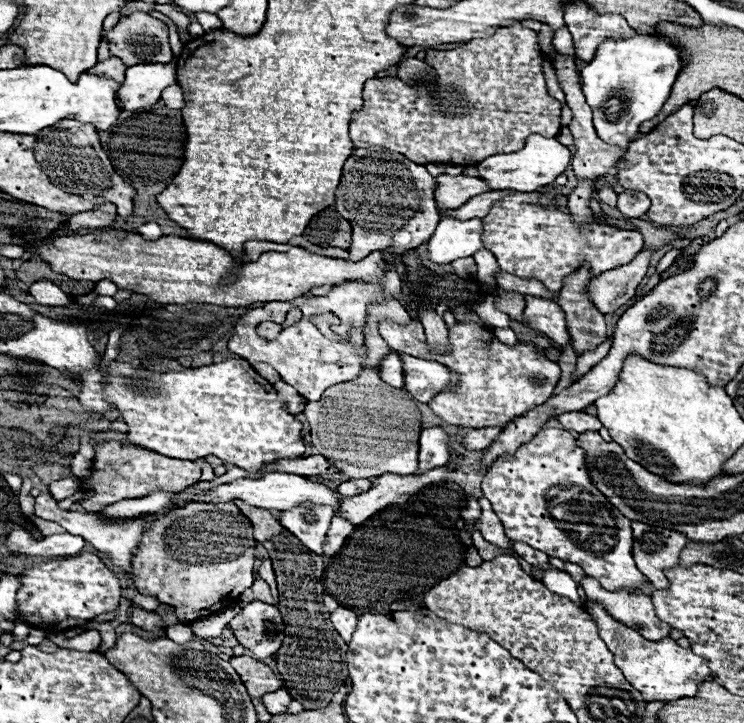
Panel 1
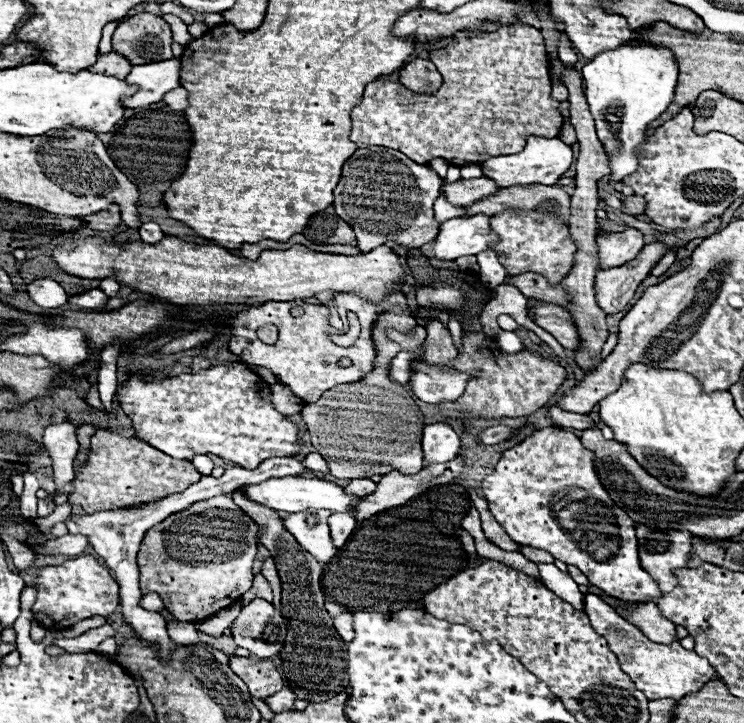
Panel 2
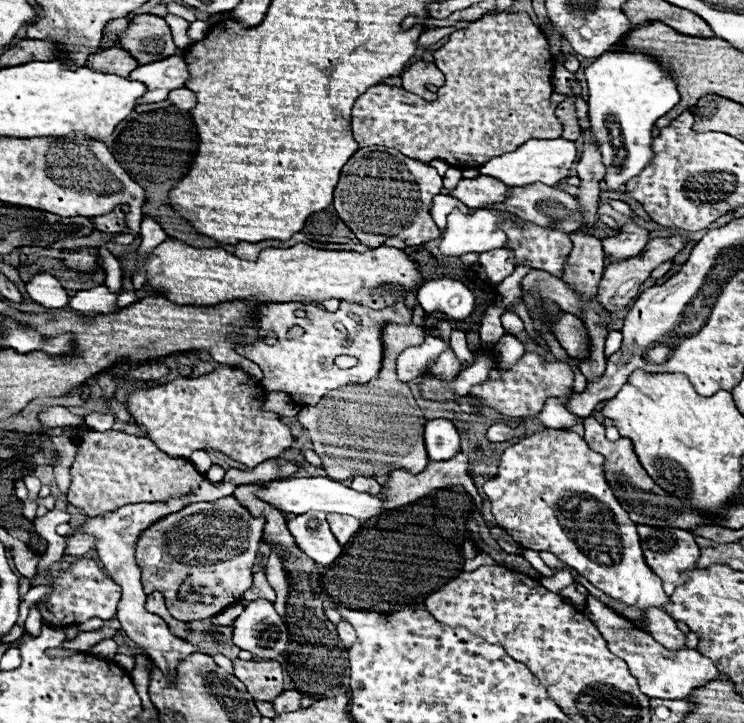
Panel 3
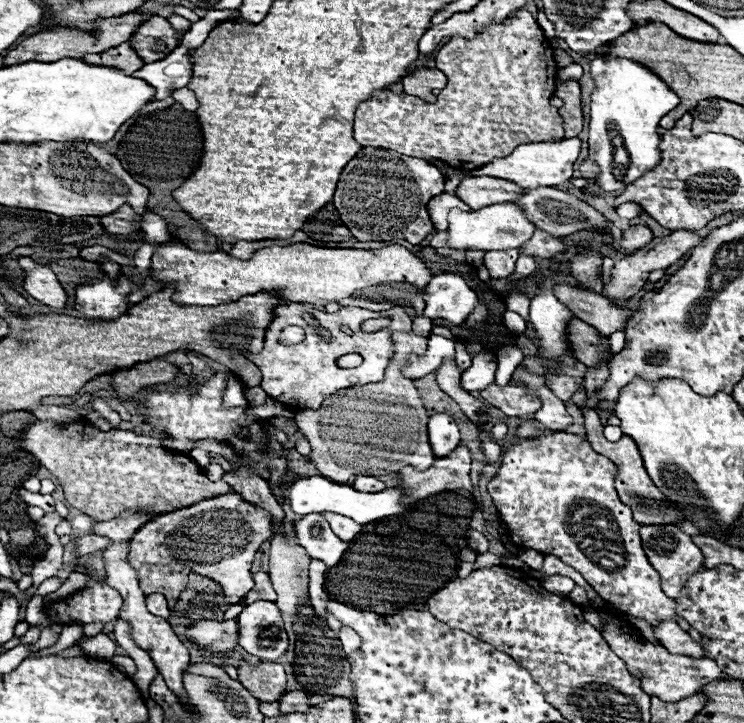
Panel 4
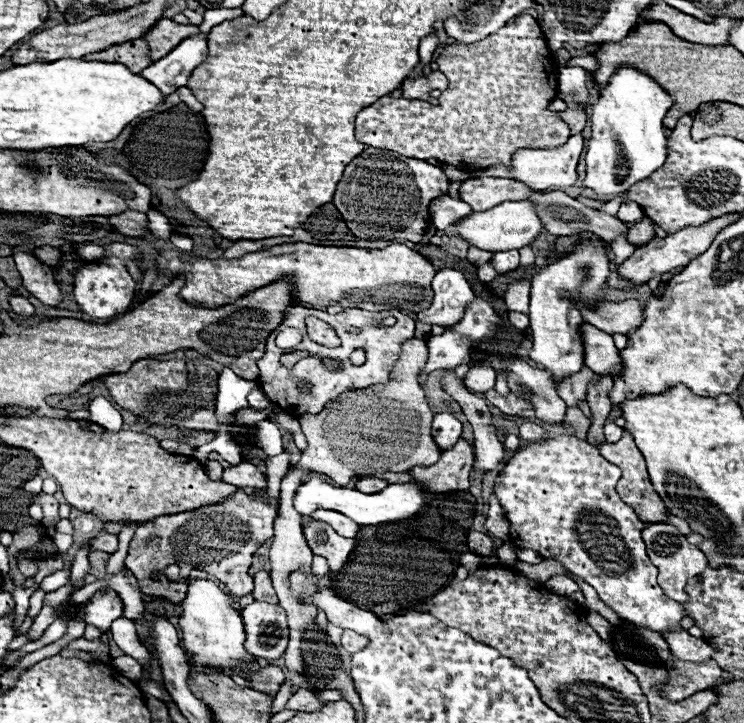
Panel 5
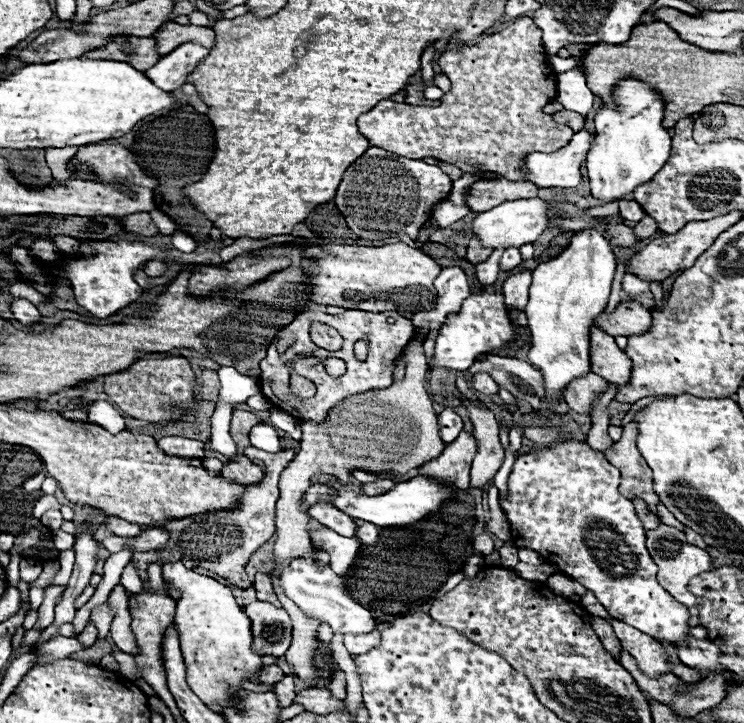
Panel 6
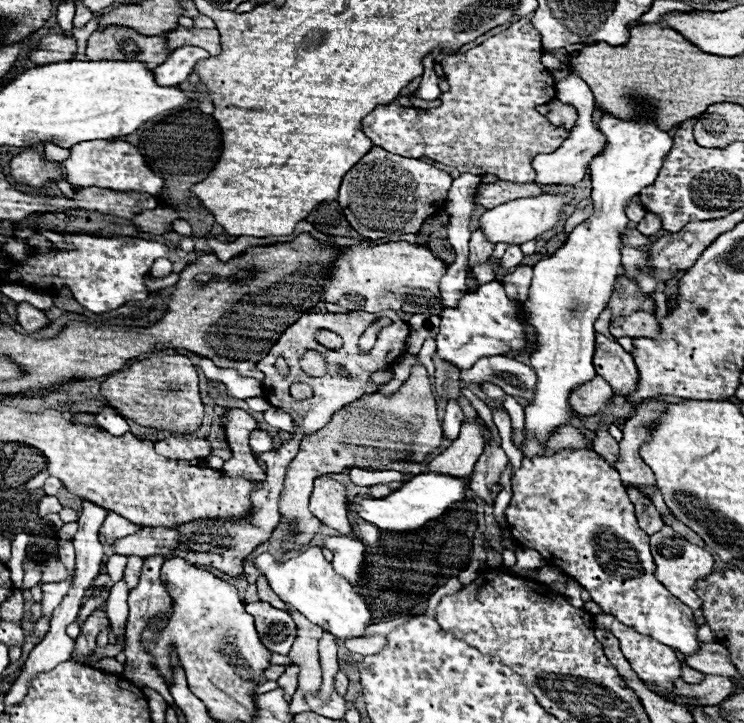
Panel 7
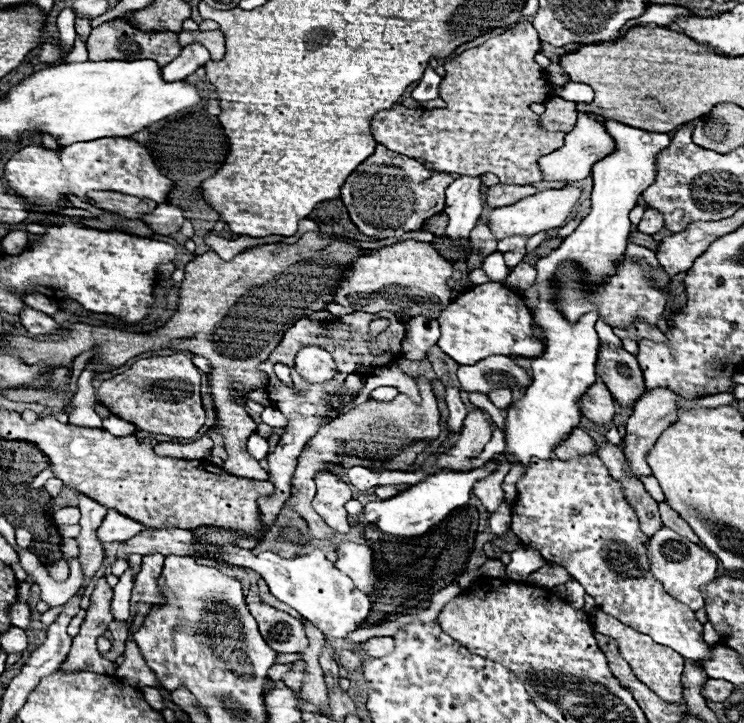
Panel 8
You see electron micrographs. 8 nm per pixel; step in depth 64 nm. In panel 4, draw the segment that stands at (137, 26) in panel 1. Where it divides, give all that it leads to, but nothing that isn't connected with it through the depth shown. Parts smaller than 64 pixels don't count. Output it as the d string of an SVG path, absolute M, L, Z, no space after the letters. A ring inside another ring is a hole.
M150 16L134 30L128 42L132 44L132 48L136 48L138 56L144 62L162 60L178 46L178 34L176 30L172 30L166 18Z

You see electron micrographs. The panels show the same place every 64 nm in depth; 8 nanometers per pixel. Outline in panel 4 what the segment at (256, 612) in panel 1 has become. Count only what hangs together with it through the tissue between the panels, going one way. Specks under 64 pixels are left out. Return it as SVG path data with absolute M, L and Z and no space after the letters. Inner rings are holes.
M256 600L238 616L240 646L262 660L278 660L288 650L288 634L274 602Z

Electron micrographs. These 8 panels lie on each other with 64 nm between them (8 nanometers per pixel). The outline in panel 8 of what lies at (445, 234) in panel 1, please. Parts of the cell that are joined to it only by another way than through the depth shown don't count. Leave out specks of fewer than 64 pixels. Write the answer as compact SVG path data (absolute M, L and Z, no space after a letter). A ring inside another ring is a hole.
M566 186L566 188L560 188L560 190L544 190L544 192L538 192L534 196L522 198L516 204L494 208L490 212L486 224L488 224L490 232L496 236L496 240L504 240L508 236L526 236L526 238L530 238L538 232L546 232L546 230L564 226L572 208L580 200L580 194L582 194L580 188L574 188L574 186Z

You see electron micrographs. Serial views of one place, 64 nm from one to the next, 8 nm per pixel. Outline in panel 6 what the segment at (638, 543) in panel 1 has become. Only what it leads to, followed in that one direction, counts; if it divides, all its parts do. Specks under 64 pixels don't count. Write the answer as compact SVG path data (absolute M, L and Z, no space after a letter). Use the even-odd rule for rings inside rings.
M660 524L656 530L646 532L646 548L648 548L652 560L658 564L658 582L662 584L662 588L670 596L674 596L678 602L686 604L688 608L696 606L696 598L686 590L686 586L692 576L698 576L698 574L708 572L712 568L708 552L698 546L688 544L684 538L684 532L672 528L672 526L666 526L666 524Z

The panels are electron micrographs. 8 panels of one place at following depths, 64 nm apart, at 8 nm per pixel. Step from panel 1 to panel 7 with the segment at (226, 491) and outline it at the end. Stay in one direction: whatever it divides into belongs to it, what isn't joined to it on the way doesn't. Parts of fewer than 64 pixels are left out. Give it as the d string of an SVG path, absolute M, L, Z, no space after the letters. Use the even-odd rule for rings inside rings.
M418 474L384 498L366 498L360 504L348 502L348 508L356 512L360 518L364 518L366 522L376 524L382 530L398 530L398 532L418 530L426 522L434 520L436 516L442 516L446 508L456 500L464 500L466 486L468 486L468 480L462 480L462 478L444 476L444 474Z

